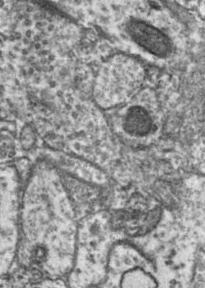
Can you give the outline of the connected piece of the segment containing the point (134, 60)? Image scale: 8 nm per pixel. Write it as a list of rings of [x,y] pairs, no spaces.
[[[115,52],[95,69],[92,100],[102,110],[115,110],[147,83],[146,70],[137,57]]]

